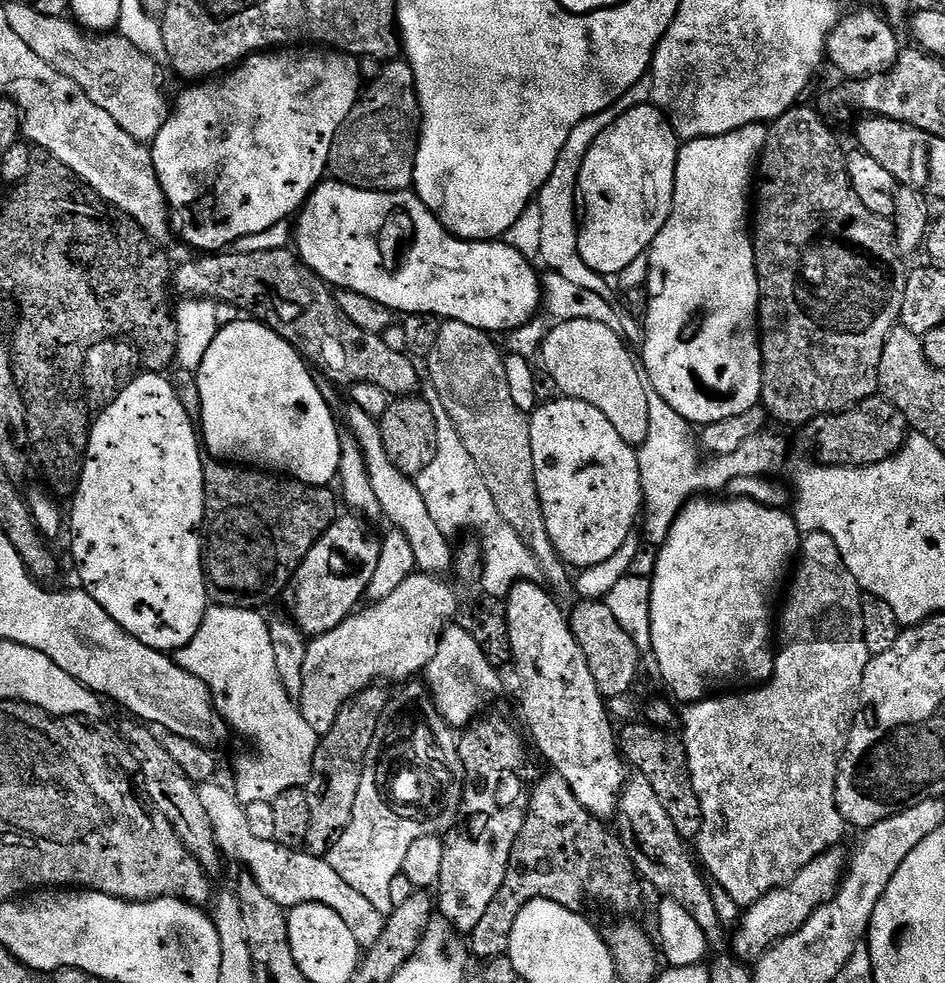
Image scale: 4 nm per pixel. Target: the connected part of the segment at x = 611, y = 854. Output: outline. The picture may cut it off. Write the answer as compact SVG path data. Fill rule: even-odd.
M553 771L547 775L537 782L536 788L534 784L531 789L522 830L514 842L514 850L510 850L510 862L506 866L506 878L502 878L502 890L494 894L494 902L490 902L486 914L482 914L478 926L474 926L470 933L470 952L473 957L487 958L507 953L514 918L518 918L518 914L532 900L558 902L558 906L566 906L571 912L580 912L587 900L601 900L616 912L632 912L640 904L642 881L624 852L619 836L605 821L596 819L584 809L582 802L574 798L570 786L566 786L564 778Z

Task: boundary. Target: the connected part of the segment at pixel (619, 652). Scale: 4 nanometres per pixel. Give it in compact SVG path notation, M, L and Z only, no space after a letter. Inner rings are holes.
M581 599L573 612L570 612L572 633L582 650L586 654L586 666L590 666L590 674L594 674L594 682L600 695L611 698L618 694L632 692L632 683L640 672L642 653L638 646L634 646L634 638L622 630L622 626L615 620L614 613L604 600Z

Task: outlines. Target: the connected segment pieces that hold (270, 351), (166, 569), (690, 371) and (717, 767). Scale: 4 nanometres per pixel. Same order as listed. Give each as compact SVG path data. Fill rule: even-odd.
M251 318L223 325L214 342L210 342L210 350L206 350L206 358L202 358L202 366L196 373L198 390L202 394L198 424L207 455L216 462L231 462L236 466L279 474L319 488L331 485L340 474L342 432L336 429L333 405L320 392L320 384L311 371L305 357L281 338L275 328L267 328Z
M145 371L144 376L141 374L133 375L132 379L125 383L121 388L115 400L111 404L107 405L103 409L104 412L100 417L95 417L94 423L91 425L88 434L88 454L84 462L84 469L82 470L82 478L80 479L80 486L76 490L76 495L71 501L72 504L72 516L70 512L70 532L72 528L72 556L76 559L76 572L80 575L79 587L83 591L90 594L90 598L94 598L94 602L98 602L98 606L102 606L102 610L106 610L106 614L110 614L110 618L114 618L114 622L118 622L118 626L122 626L122 630L126 630L126 634L130 634L134 638L138 638L138 642L142 642L146 646L150 646L154 650L163 652L165 654L175 653L177 648L184 648L194 638L194 634L198 634L198 626L202 626L204 616L207 614L210 601L208 598L208 587L204 581L204 557L202 555L202 536L201 528L204 523L204 465L206 463L205 457L202 455L202 444L198 439L198 428L194 421L188 417L186 410L182 410L182 402L178 402L178 394L174 390L171 379L167 375L159 372Z
M747 124L738 130L727 132L721 136L703 136L697 140L681 143L680 153L676 159L676 189L672 199L672 213L669 214L667 222L664 223L662 230L654 238L652 247L647 251L649 258L649 276L646 283L648 312L642 321L642 327L644 327L642 368L646 373L647 383L652 384L654 390L692 426L722 422L722 418L735 418L737 414L746 414L746 410L757 407L761 403L764 363L762 362L760 333L758 331L760 280L756 277L756 255L752 249L750 235L750 196L748 200L748 191L751 188L753 191L754 165L759 161L760 153L764 151L764 143L767 137L768 130L764 124Z
M822 531L809 532L801 539L798 563L795 565L791 580L792 589L788 592L788 601L785 602L784 609L781 612L779 609L778 612L778 647L774 652L776 665L771 678L753 687L756 688L753 692L736 692L733 696L712 694L705 699L689 703L685 707L688 709L682 712L682 724L684 720L682 743L688 759L688 774L692 780L694 794L701 803L701 832L694 839L694 852L703 871L710 877L711 883L722 886L722 889L734 898L734 902L741 906L758 902L758 898L770 894L775 888L782 888L785 884L789 884L807 864L814 862L814 858L818 858L829 848L837 847L846 831L842 814L836 808L836 775L840 760L848 749L848 733L852 731L852 717L856 715L862 678L866 674L866 666L870 659L862 626L862 606L860 605L862 589L860 583L854 578L854 574L850 574L846 562L842 562L842 554L838 546L834 546L834 538L830 538L830 534Z

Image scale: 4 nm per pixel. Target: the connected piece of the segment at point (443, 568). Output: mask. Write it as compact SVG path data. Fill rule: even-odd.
M352 406L349 409L347 431L358 441L366 458L370 486L374 486L374 494L378 497L383 519L388 519L395 531L406 534L410 548L414 550L417 569L421 573L438 577L448 574L444 572L451 573L454 568L454 548L448 545L451 544L449 537L444 536L442 530L438 530L434 518L430 518L430 510L426 510L426 501L422 499L415 479L402 474L402 470L398 470L394 462L390 462L390 454L386 454L378 420L358 407Z

